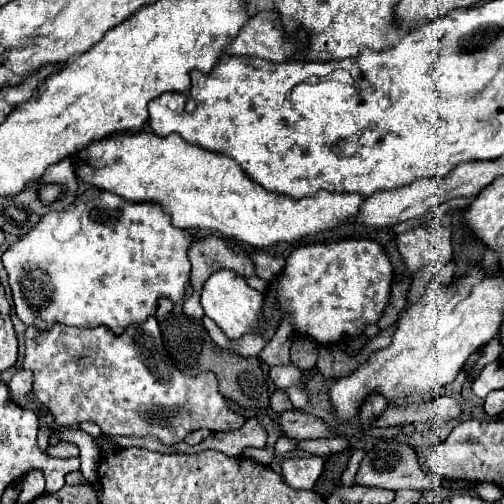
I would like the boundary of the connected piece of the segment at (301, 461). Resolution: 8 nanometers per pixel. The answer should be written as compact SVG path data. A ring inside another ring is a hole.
M306 456L306 458L288 458L282 462L284 482L296 490L310 490L318 476L322 474L322 458Z

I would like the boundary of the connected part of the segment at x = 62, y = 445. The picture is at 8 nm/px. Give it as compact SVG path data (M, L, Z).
M58 442L56 446L48 446L48 454L56 458L72 458L78 456L78 446L70 442Z

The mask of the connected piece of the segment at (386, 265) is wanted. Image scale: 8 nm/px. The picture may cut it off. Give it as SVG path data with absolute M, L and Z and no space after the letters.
M342 240L332 244L310 244L296 248L286 260L284 272L278 278L278 302L286 312L292 312L294 324L300 334L310 336L320 346L338 342L342 336L358 336L366 324L378 322L390 298L392 264L382 246L370 240Z

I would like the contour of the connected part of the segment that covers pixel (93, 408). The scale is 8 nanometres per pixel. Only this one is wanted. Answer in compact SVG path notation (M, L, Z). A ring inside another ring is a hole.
M152 316L142 324L130 324L120 336L116 336L108 326L98 326L92 330L68 328L64 324L54 324L48 330L28 326L24 334L24 342L26 342L26 352L24 352L22 364L26 370L34 374L36 400L42 404L44 410L48 410L56 426L76 428L82 422L98 424L102 430L102 434L95 438L98 447L104 442L112 442L121 448L135 446L165 454L175 452L194 454L212 449L226 452L228 456L238 456L248 446L254 446L254 448L266 446L266 440L268 440L266 428L260 424L258 418L246 420L244 416L236 414L228 406L226 398L218 392L218 382L212 372L186 376L178 368L174 368L172 362L166 362L166 350L160 338L158 322ZM198 428L208 428L210 432L216 432L216 434L212 434L208 440L196 446L186 444L184 442L186 434Z

